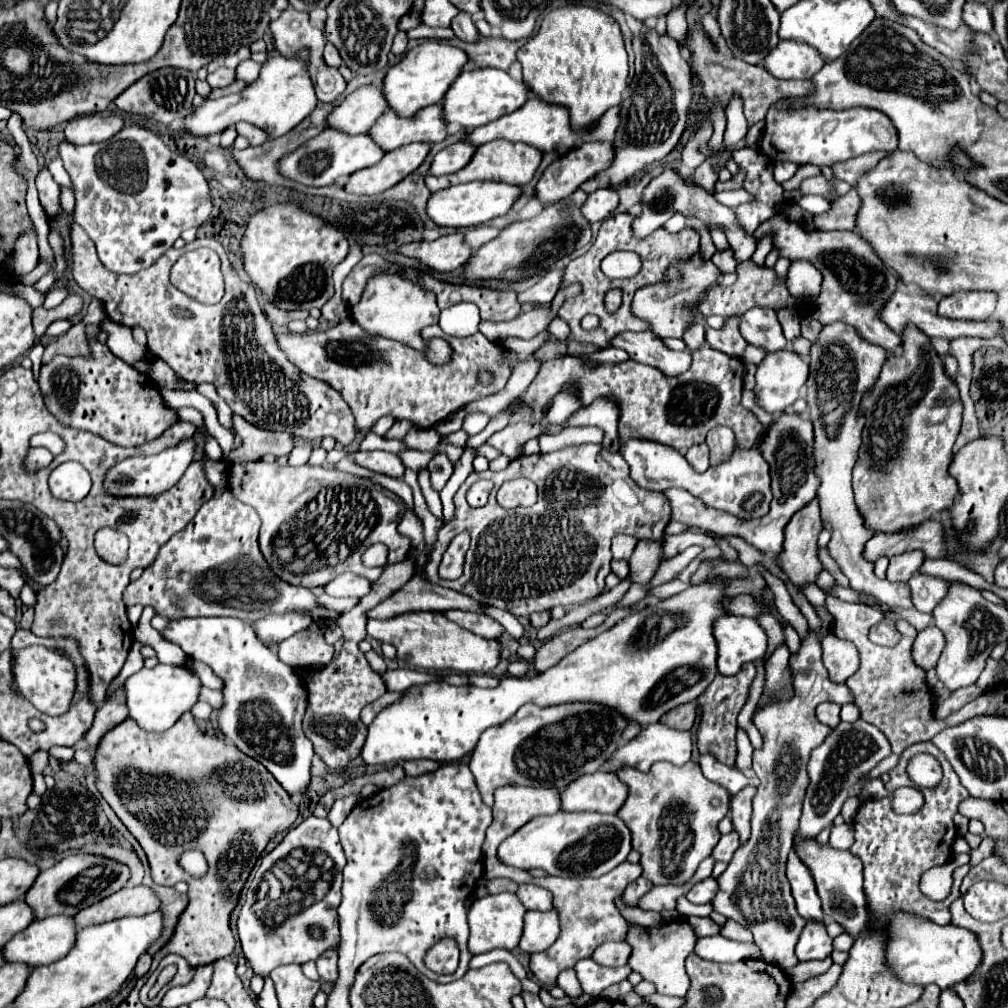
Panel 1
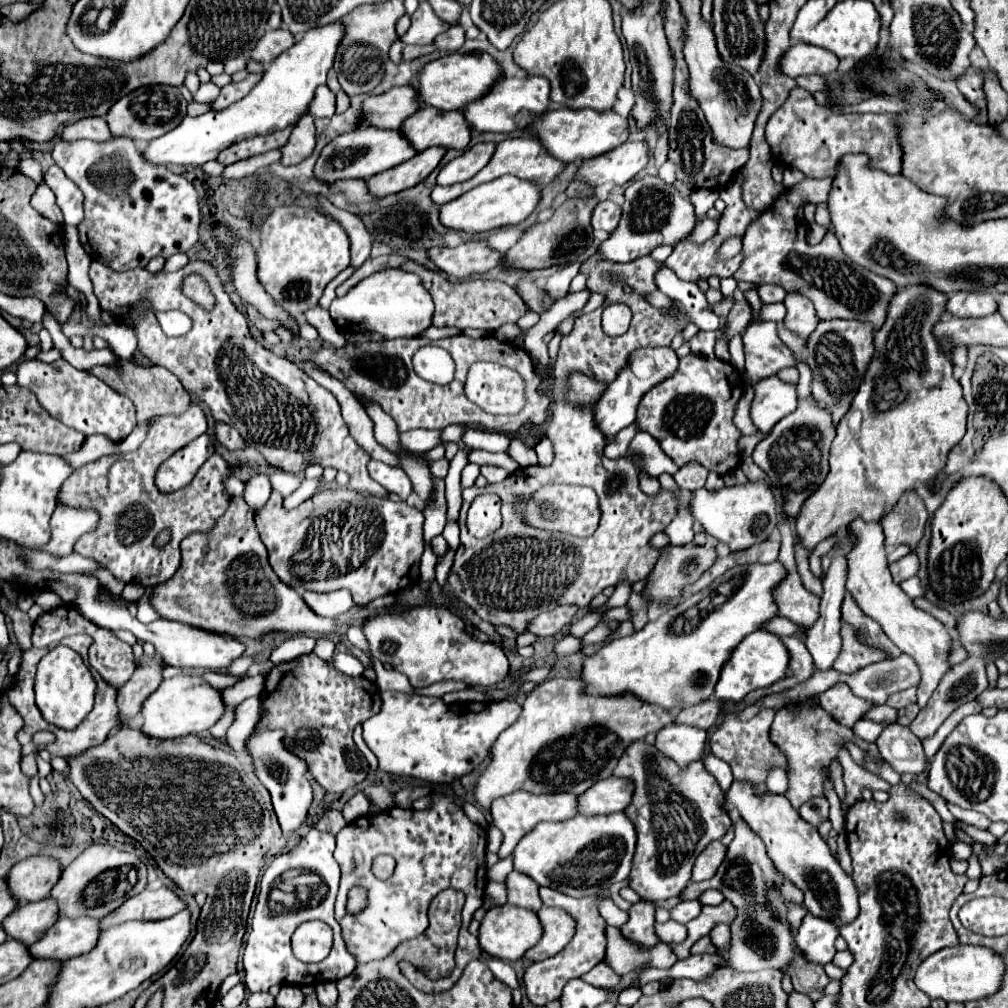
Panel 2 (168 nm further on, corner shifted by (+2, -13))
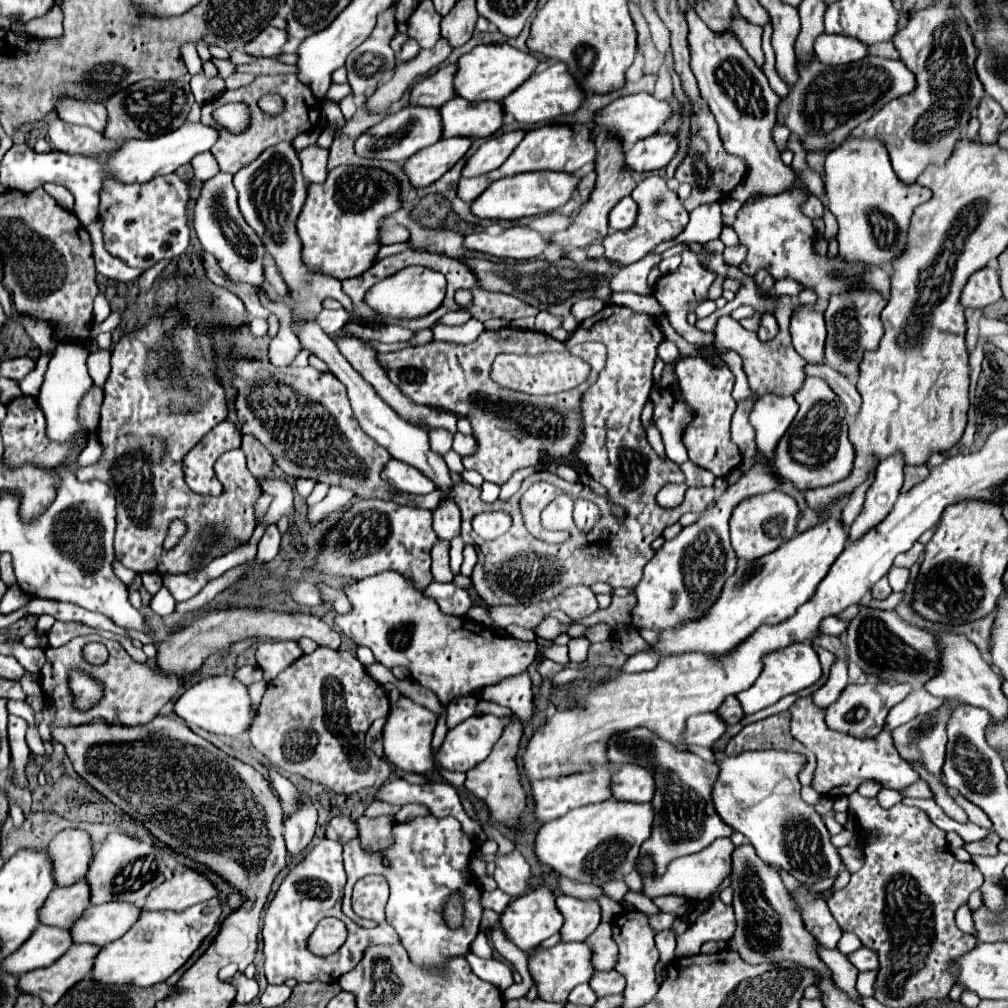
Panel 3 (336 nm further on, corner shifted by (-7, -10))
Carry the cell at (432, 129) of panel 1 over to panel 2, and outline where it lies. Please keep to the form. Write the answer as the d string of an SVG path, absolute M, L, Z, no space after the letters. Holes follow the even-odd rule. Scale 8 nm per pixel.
M422 107L400 129L418 151L428 147L466 149L472 137L472 127L464 123L462 111L436 111L436 107Z

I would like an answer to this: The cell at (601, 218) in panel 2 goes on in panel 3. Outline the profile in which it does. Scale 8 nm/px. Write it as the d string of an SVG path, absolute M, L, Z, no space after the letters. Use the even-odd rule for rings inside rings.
M627 196L609 212L609 228L627 230L635 224L635 216L637 216L637 204L633 204L633 200Z

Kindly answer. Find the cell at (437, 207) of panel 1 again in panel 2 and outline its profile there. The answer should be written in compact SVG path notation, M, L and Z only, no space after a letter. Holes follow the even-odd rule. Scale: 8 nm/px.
M512 175L498 177L486 185L478 185L472 191L464 193L456 201L450 201L448 205L442 205L440 219L446 227L460 229L460 231L470 231L470 233L480 233L480 231L490 231L498 229L504 225L516 225L524 221L538 205L542 193L540 187L532 181L524 181Z

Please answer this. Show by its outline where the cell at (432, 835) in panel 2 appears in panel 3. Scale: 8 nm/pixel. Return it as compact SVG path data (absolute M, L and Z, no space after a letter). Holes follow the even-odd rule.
M417 816L409 822L397 822L393 826L393 844L389 848L383 850L367 850L361 846L359 836L351 838L345 846L343 846L343 860L345 860L345 872L347 872L347 884L345 884L345 896L343 896L343 912L359 926L363 928L375 928L373 920L365 920L359 918L353 910L351 910L351 892L353 892L353 884L367 874L381 874L389 886L391 886L391 894L389 894L389 902L387 902L387 922L395 928L395 932L399 934L399 938L403 940L403 946L409 954L409 958L413 960L415 966L423 966L423 968L441 968L441 972L447 970L447 964L451 958L455 956L465 956L471 952L471 944L479 934L479 924L481 924L481 886L477 884L477 880L473 878L469 866L471 866L471 858L477 850L477 842L473 838L469 838L463 830L463 826L455 820L455 818L435 818L435 816ZM383 858L389 858L391 866L385 868L383 866ZM461 890L465 894L465 904L467 904L467 918L463 922L463 926L459 930L449 930L445 926L445 922L441 920L443 916L443 902L445 896L449 896L451 892Z

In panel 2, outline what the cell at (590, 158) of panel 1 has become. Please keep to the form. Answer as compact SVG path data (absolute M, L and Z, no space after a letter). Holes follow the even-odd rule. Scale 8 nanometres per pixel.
M626 141L624 145L608 151L606 155L584 161L578 175L590 187L598 185L626 185L642 169L646 169L650 159L650 147L646 141Z

